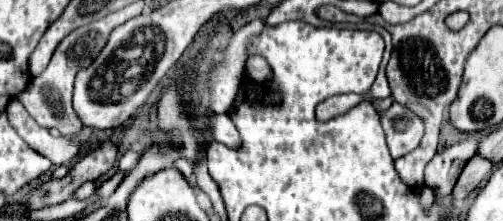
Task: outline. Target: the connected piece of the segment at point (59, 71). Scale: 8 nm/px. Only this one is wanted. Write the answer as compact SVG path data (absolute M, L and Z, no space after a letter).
M54 52L50 64L46 70L38 76L34 76L28 86L16 96L18 102L28 110L28 114L44 128L58 128L64 132L64 128L70 126L74 130L74 110L72 110L72 86L74 86L74 76L80 70L80 62L72 62L68 52Z

